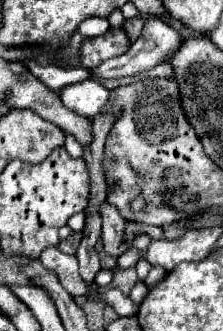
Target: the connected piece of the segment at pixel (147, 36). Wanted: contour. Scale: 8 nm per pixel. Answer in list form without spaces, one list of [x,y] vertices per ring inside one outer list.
[[[149,16],[145,20],[141,36],[131,46],[131,50],[127,50],[123,56],[101,62],[95,70],[89,70],[89,74],[95,80],[123,78],[137,74],[161,64],[171,52],[179,48],[179,44],[181,44],[181,36],[177,30],[173,30],[161,18]]]

